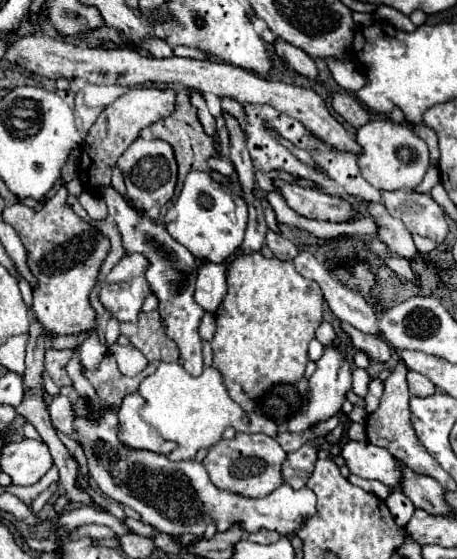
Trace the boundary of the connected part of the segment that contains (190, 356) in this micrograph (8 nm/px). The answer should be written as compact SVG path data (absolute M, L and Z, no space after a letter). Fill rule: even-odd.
M112 185L102 187L100 197L108 205L108 217L118 223L126 253L142 253L148 259L150 267L146 271L146 279L150 283L152 293L160 299L158 311L164 321L166 335L178 343L180 355L184 359L184 369L194 377L200 375L204 365L202 365L202 343L200 343L200 335L198 335L198 325L200 325L204 311L194 301L194 283L196 283L196 275L198 275L198 265L194 261L194 255L184 245L180 245L176 239L172 239L164 225L154 223L154 221L138 215L136 211L132 211L128 201Z

